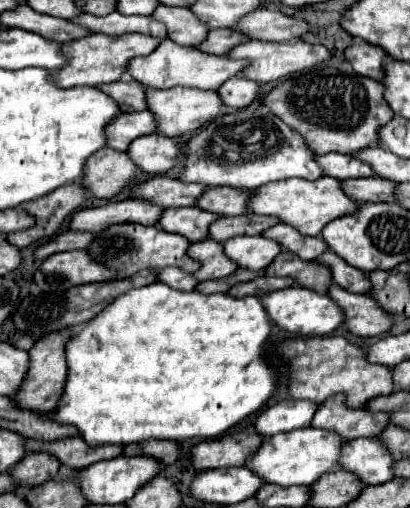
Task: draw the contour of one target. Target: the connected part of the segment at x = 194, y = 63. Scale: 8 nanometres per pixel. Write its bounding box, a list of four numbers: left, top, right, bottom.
[126,38,248,90]

